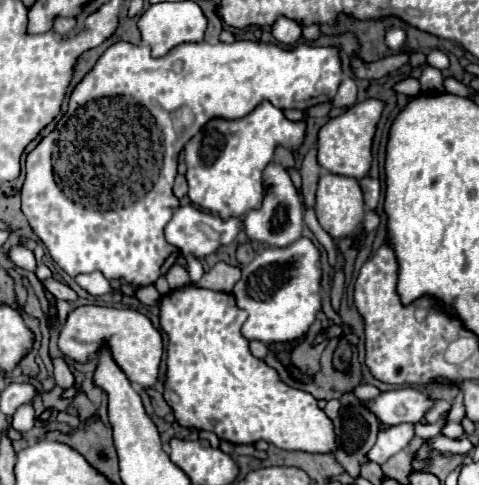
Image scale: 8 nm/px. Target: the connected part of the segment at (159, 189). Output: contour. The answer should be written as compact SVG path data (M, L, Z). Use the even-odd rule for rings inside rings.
M239 40L239 42L233 42L233 44L195 42L195 44L179 44L179 48L173 48L167 56L153 58L147 44L135 46L131 42L115 42L113 46L109 46L103 52L103 56L87 72L87 76L73 88L71 98L69 98L69 108L67 108L65 116L57 122L57 128L51 134L47 134L35 146L35 150L31 150L27 154L25 184L21 188L21 210L23 210L25 218L29 220L33 232L43 240L43 244L49 250L53 262L57 266L61 266L69 276L99 270L107 280L123 278L127 284L133 284L133 286L153 284L165 272L165 270L161 270L165 260L169 258L169 266L171 266L175 262L177 254L179 254L179 250L165 240L163 228L171 220L173 212L179 208L179 200L173 194L173 180L177 176L177 156L183 150L183 136L185 136L185 144L187 144L187 140L191 140L191 136L195 136L203 128L203 124L207 124L207 120L213 120L215 116L225 118L225 120L243 118L245 114L249 114L263 100L269 100L273 106L277 106L281 110L287 110L287 108L307 110L315 104L333 100L339 82L341 82L341 62L339 62L339 56L337 56L337 48L319 48L319 46L313 46L313 44L299 44L295 50L287 52L287 50L277 48L275 44L261 44L261 42L249 42L249 40ZM183 106L187 106L193 112L193 124L189 128L187 126L183 128L179 124L179 120L175 118L177 110L183 108Z

